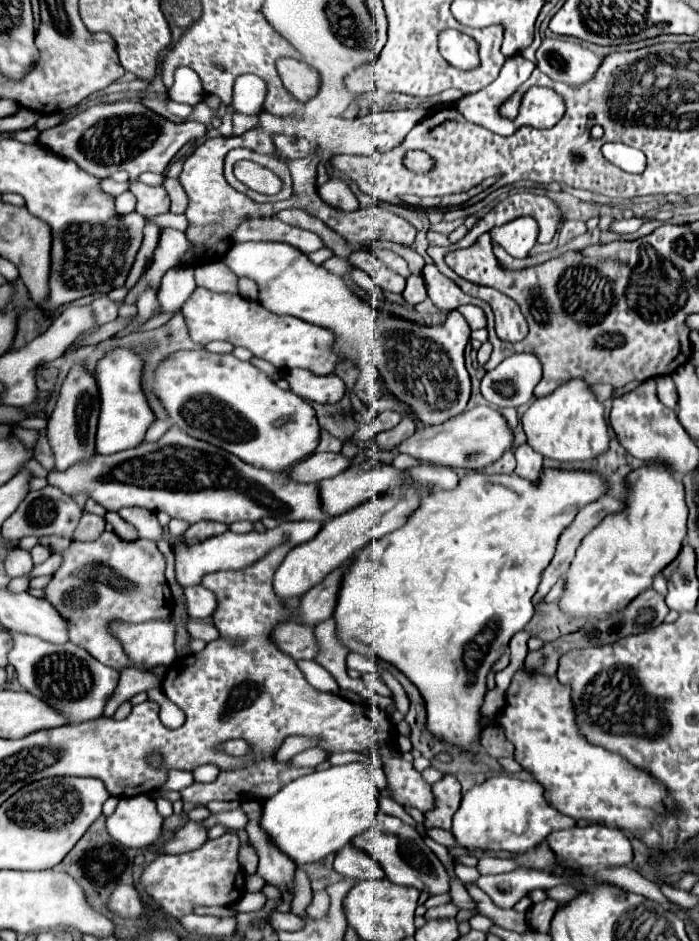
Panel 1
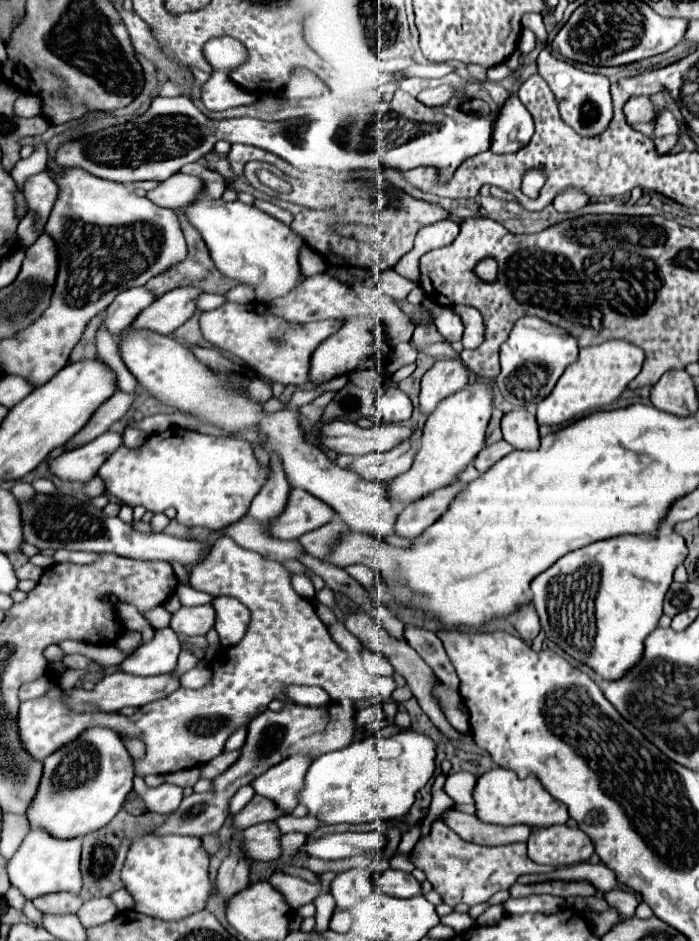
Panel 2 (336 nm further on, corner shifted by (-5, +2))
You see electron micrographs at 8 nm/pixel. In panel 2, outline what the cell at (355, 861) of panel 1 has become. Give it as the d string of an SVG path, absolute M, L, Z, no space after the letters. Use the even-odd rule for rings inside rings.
M388 868L384 872L376 872L374 884L384 894L390 894L396 898L412 898L412 896L420 894L420 882L412 874L402 872L402 870Z

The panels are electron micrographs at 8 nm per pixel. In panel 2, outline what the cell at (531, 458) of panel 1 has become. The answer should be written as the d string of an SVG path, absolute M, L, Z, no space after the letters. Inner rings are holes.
M512 410L502 418L502 434L516 450L536 450L540 444L538 424L534 414L526 410Z

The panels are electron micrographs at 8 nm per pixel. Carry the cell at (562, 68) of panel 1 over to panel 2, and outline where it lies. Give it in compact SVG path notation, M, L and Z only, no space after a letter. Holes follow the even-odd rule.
M548 48L538 56L538 74L548 82L550 90L558 100L558 110L562 120L572 126L580 136L600 134L612 120L612 100L610 100L610 80L602 74L590 74L576 68L570 60L554 56Z

